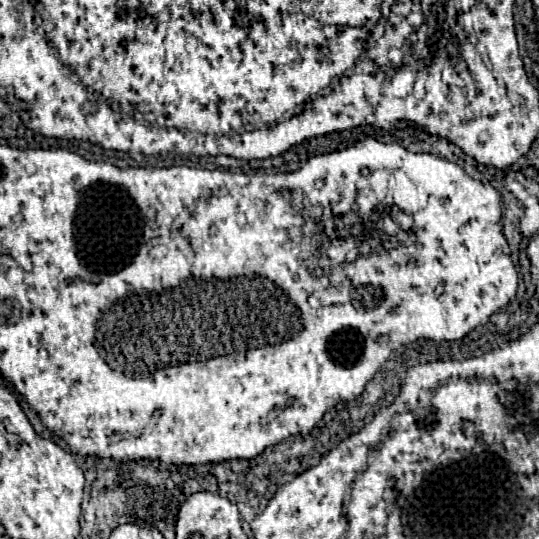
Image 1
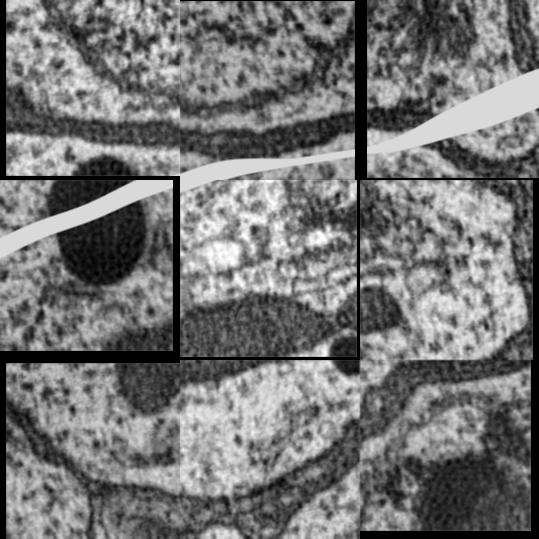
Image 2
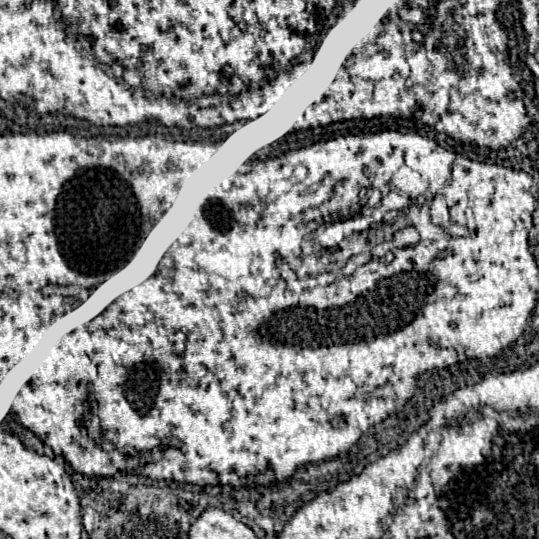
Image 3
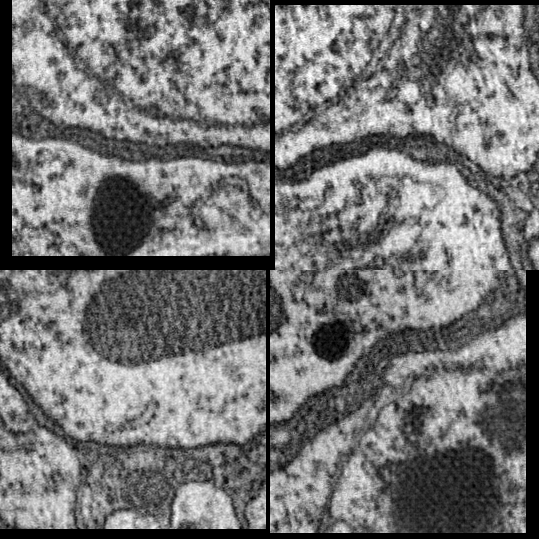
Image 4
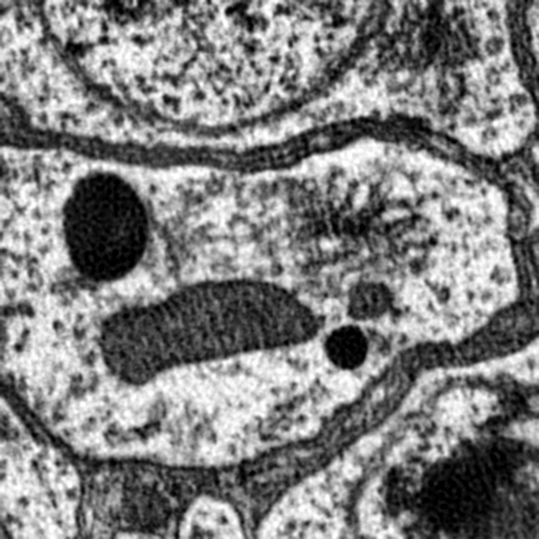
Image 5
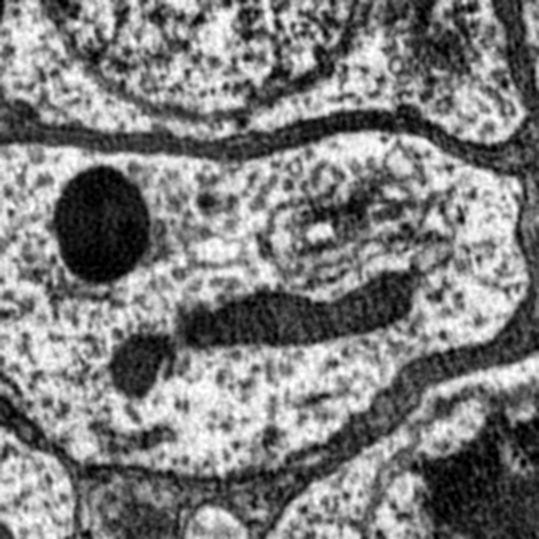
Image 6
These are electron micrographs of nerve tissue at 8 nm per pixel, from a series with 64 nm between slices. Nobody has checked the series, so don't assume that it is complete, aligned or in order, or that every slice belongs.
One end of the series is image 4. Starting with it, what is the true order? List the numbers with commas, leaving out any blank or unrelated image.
4, 1, 5, 2, 6, 3

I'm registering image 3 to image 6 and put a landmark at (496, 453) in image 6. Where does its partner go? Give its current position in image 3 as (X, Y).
(506, 464)

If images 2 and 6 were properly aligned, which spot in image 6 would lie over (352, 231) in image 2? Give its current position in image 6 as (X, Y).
(354, 231)

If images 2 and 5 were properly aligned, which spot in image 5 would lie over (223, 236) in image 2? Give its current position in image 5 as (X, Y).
(222, 230)

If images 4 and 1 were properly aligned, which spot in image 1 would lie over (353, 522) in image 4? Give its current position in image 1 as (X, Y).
(367, 528)

